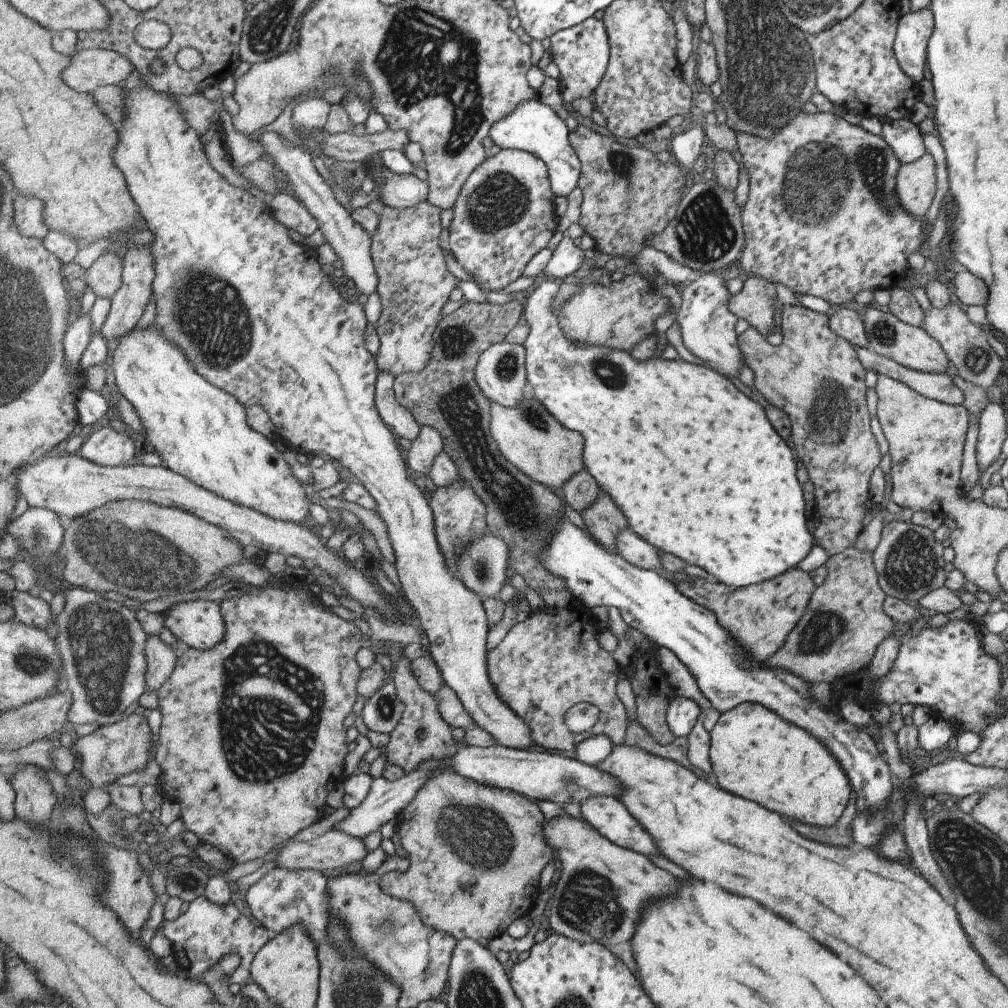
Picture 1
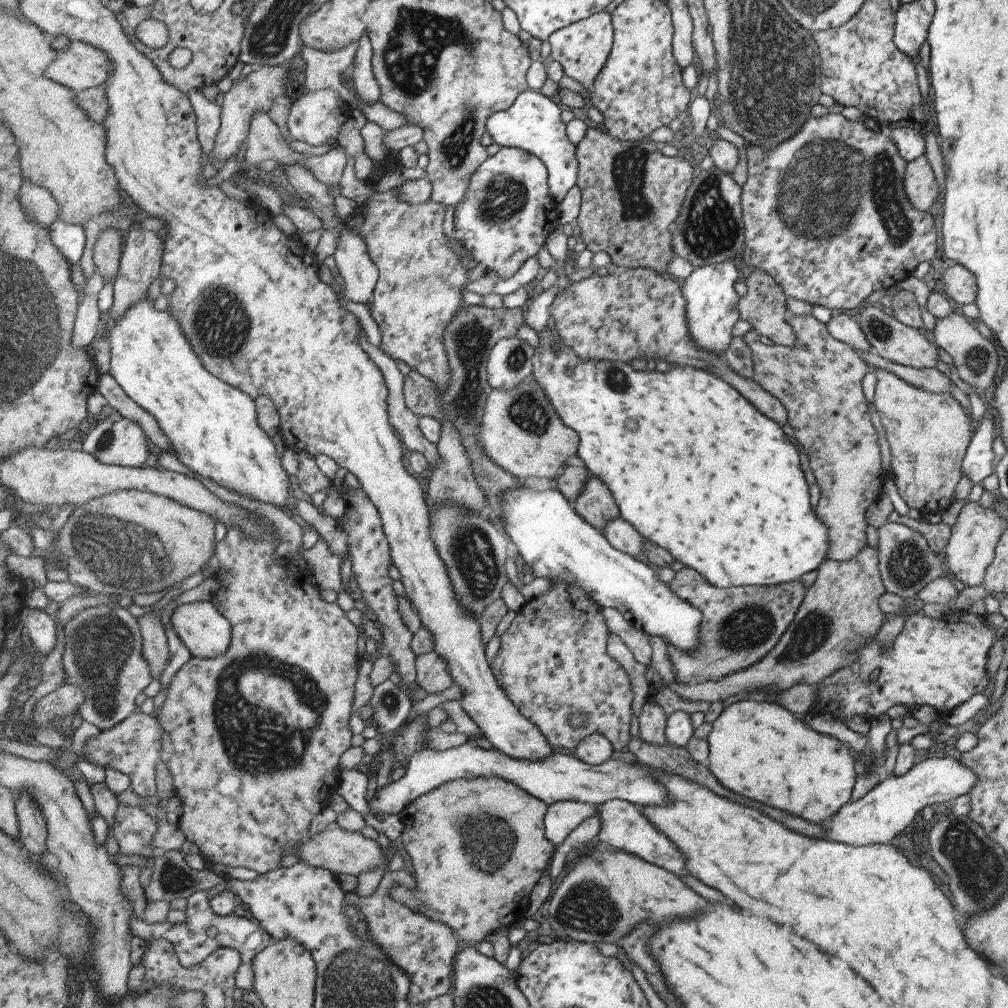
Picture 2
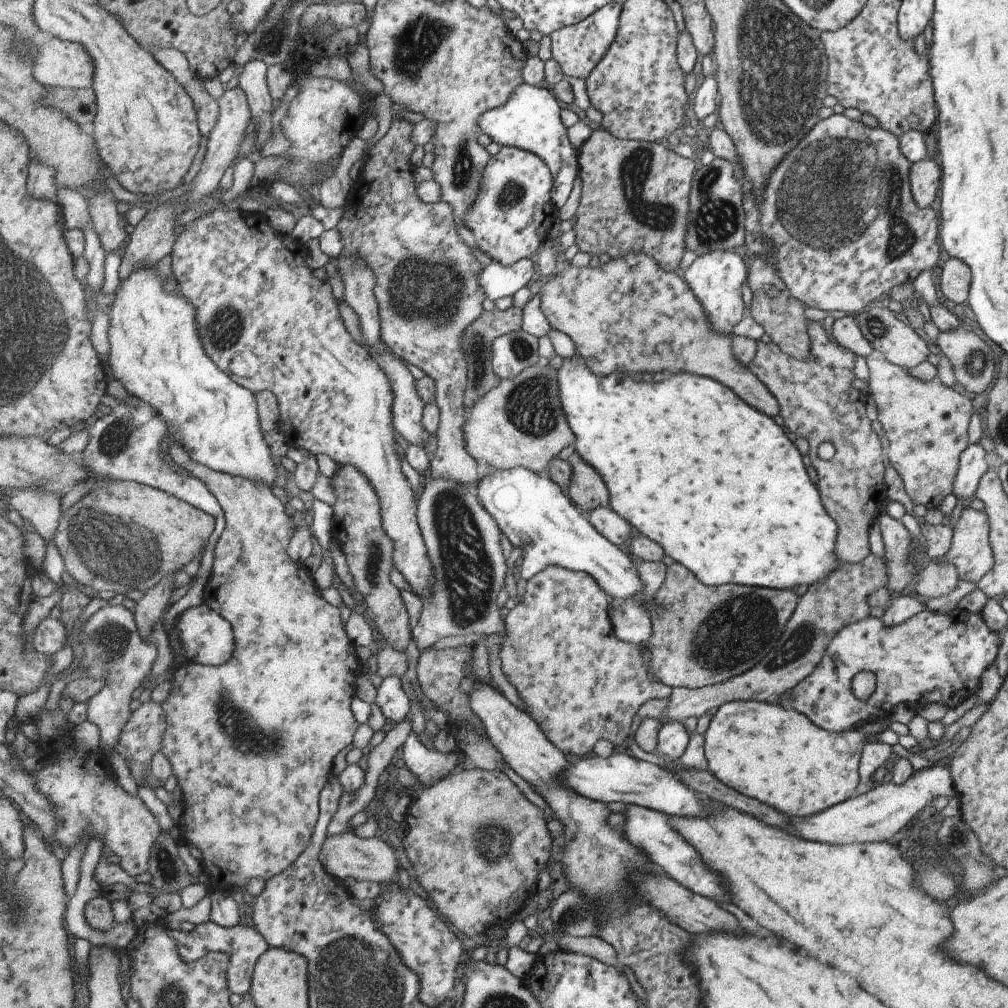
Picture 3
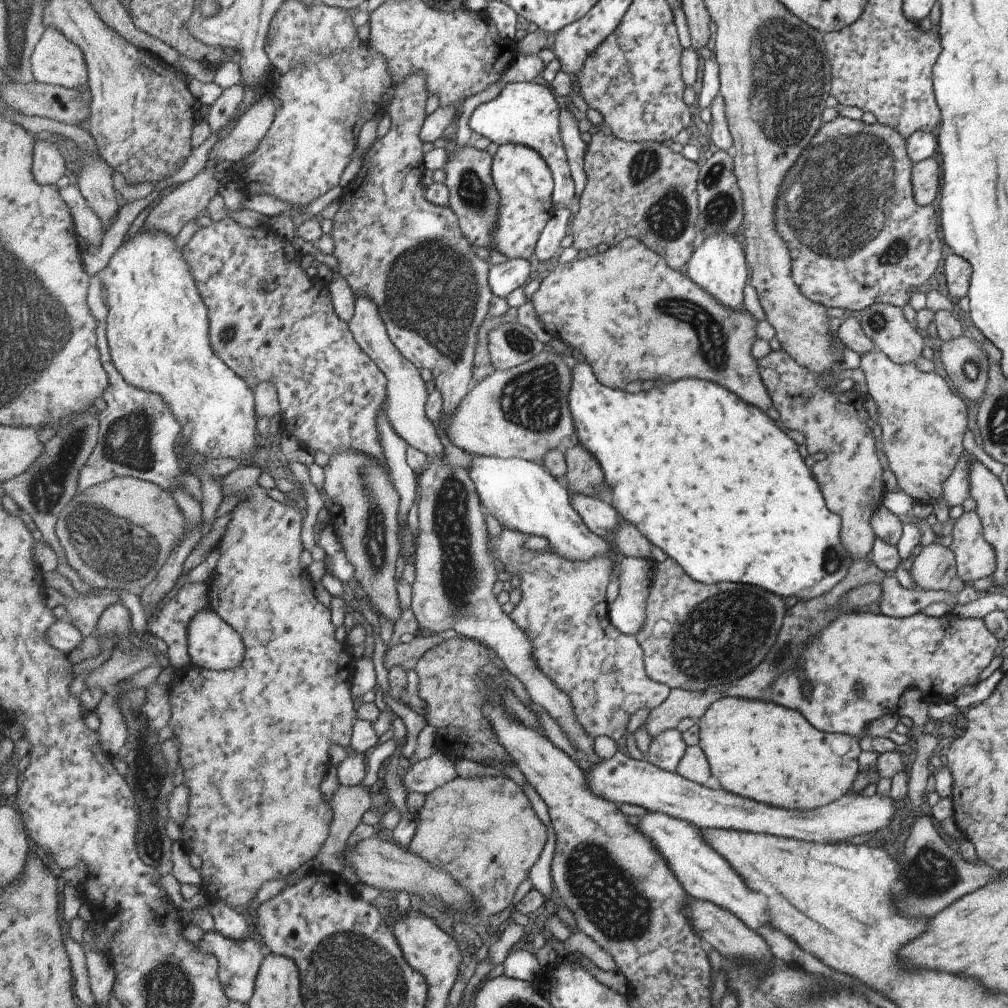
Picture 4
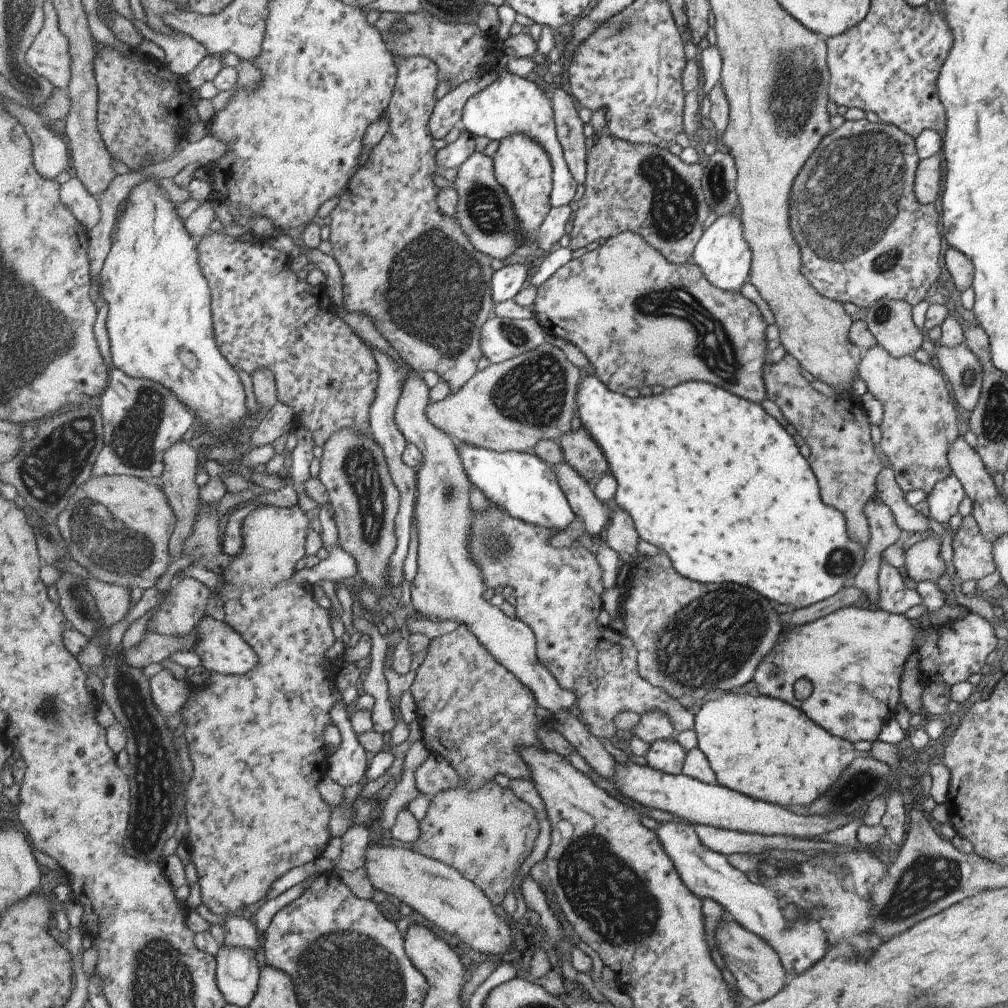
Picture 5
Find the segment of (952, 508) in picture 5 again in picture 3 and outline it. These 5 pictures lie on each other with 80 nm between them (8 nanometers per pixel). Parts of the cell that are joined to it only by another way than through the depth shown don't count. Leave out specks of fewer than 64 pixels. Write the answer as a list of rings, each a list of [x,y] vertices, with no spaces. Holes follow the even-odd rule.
[[[979,442],[969,445],[959,456],[955,478],[951,482],[951,494],[961,500],[970,498],[975,493],[979,478],[986,471],[985,450],[979,446]]]

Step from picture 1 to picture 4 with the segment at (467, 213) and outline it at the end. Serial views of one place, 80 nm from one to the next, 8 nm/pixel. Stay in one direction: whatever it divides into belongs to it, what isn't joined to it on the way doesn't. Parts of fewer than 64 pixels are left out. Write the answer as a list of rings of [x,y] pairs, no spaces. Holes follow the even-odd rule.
[[[510,143],[498,148],[492,172],[501,198],[500,219],[495,228],[497,251],[508,259],[531,258],[547,222],[556,214],[552,168],[536,149]]]

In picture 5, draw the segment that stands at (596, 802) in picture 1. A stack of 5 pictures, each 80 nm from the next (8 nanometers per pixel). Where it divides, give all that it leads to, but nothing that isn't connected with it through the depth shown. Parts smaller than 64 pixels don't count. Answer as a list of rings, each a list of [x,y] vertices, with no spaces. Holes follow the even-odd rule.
[[[663,822],[660,828],[657,826],[652,832],[655,832],[659,844],[663,846],[665,855],[671,860],[685,887],[697,898],[715,900],[725,912],[729,912],[729,916],[735,922],[739,922],[739,926],[767,940],[767,944],[777,952],[787,974],[797,974],[801,970],[807,970],[825,954],[825,940],[821,940],[821,928],[817,928],[817,922],[809,918],[805,926],[795,926],[789,930],[779,914],[773,892],[769,892],[759,884],[749,882],[747,876],[741,874],[737,868],[733,868],[723,854],[703,846],[691,824]]]

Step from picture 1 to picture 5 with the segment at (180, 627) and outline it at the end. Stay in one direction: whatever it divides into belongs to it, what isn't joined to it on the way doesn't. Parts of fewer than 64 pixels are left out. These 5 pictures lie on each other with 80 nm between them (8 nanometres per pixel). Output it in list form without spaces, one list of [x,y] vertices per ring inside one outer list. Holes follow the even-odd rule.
[[[204,616],[198,623],[199,638],[194,652],[200,657],[202,666],[210,672],[243,676],[249,674],[259,664],[259,654],[247,643],[247,640],[236,630],[231,630],[224,620],[217,620],[213,616]]]

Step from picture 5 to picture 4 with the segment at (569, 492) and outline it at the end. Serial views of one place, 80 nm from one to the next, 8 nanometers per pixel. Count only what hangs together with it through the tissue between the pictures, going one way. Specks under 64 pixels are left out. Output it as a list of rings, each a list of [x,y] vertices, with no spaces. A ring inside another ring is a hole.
[[[573,492],[572,503],[573,508],[580,513],[581,521],[591,532],[607,540],[610,538],[620,519],[607,500]]]

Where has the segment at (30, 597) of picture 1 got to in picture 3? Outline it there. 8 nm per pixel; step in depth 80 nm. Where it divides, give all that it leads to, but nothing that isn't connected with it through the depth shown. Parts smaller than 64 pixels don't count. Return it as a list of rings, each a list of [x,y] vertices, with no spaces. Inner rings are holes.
[[[46,617],[40,620],[33,634],[35,648],[45,656],[55,656],[67,644],[67,628],[57,618]]]

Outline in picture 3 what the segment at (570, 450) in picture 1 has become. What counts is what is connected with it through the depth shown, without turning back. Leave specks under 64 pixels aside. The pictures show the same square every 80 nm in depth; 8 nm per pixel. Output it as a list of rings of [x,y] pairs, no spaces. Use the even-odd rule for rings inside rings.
[[[541,360],[511,380],[501,379],[475,402],[463,422],[465,444],[471,456],[495,469],[508,471],[525,467],[542,474],[563,448],[576,445],[575,433],[561,404],[557,365],[555,361]]]

